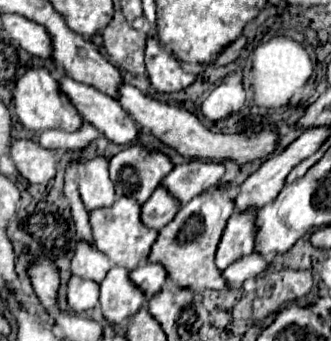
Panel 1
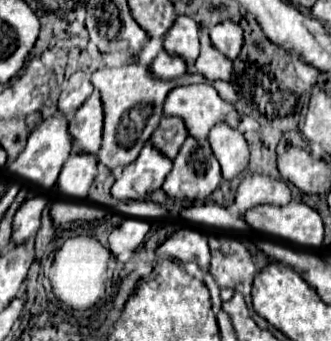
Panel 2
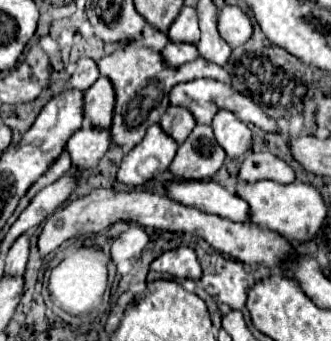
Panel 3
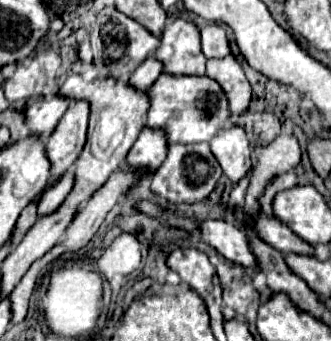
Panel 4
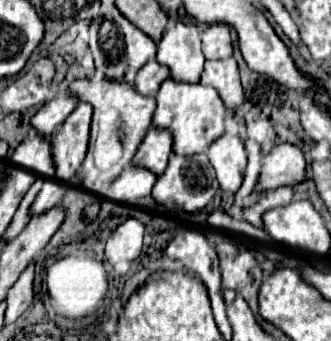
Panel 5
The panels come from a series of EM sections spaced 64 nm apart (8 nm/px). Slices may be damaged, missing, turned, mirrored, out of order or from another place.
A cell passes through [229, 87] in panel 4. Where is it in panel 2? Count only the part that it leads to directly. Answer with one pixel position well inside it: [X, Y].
[213, 66]

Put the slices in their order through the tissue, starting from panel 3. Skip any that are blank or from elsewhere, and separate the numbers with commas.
3, 2, 1, 5, 4

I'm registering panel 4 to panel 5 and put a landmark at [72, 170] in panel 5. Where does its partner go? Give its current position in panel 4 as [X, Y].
[75, 157]

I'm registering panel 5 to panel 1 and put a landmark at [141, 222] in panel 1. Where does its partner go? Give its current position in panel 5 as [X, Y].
[177, 127]

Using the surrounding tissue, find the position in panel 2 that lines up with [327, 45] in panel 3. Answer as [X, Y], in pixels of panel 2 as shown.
[325, 56]

